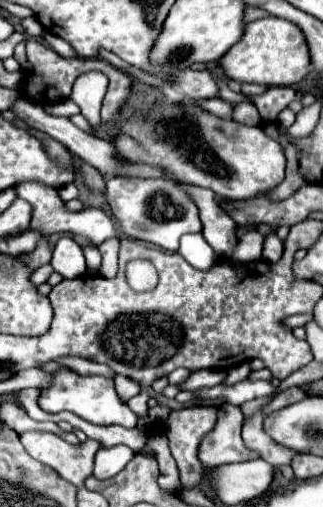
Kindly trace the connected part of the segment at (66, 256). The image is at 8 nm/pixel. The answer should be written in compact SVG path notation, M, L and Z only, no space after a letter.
M63 236L51 256L51 262L55 272L59 272L63 278L79 278L87 272L85 268L85 256L77 242L73 242L69 236Z

